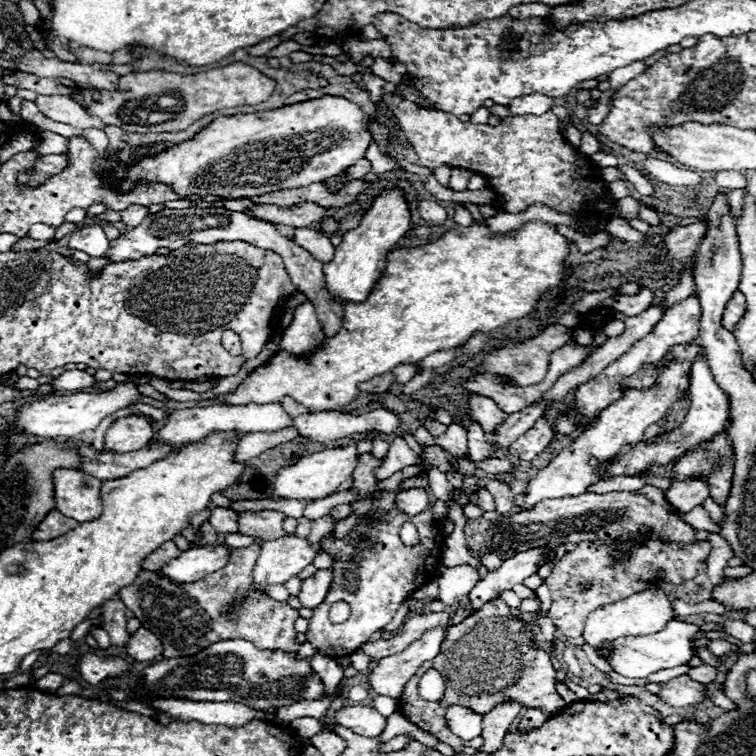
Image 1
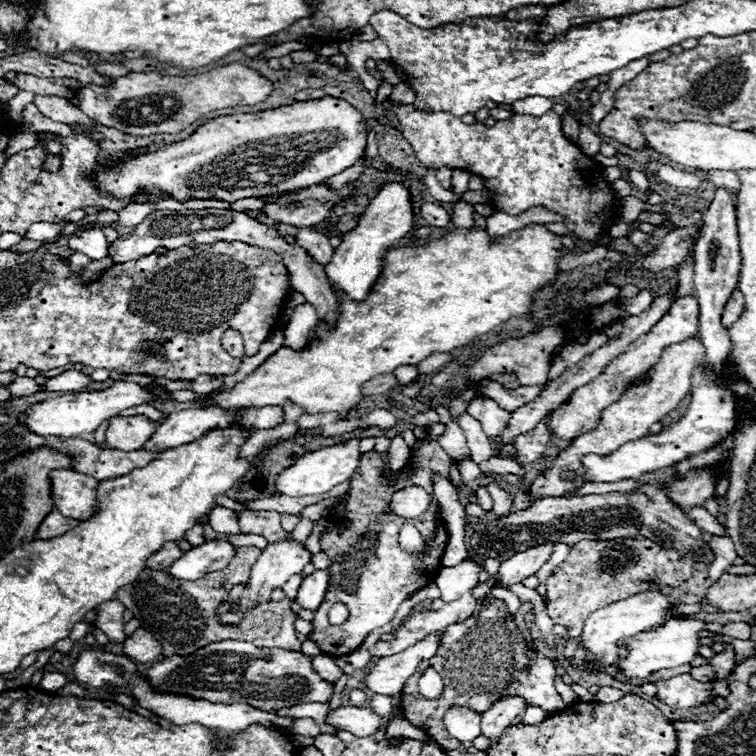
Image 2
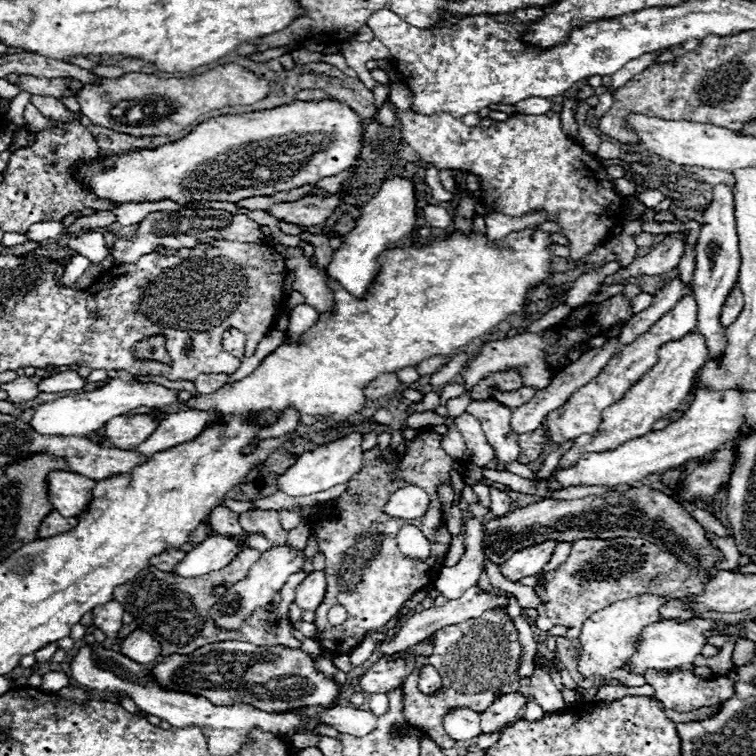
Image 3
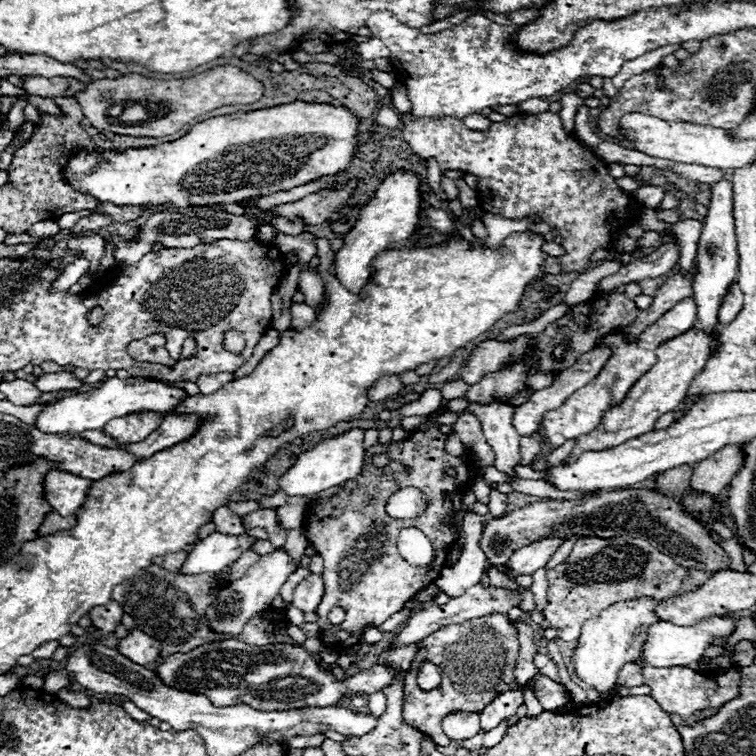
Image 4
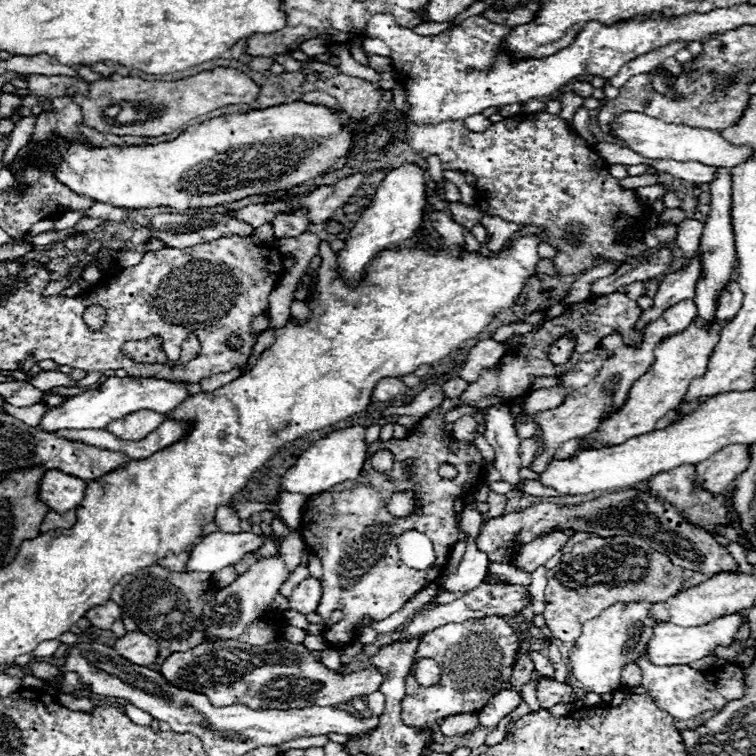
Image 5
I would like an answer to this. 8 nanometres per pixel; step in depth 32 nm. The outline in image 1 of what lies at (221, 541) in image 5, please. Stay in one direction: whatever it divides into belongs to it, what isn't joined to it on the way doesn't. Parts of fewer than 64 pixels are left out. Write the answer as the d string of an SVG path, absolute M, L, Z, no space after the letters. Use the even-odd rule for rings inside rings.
M226 544L196 546L182 552L178 560L172 560L172 564L168 564L168 568L162 568L160 572L176 582L196 582L206 574L224 568L228 564L228 556L230 548Z

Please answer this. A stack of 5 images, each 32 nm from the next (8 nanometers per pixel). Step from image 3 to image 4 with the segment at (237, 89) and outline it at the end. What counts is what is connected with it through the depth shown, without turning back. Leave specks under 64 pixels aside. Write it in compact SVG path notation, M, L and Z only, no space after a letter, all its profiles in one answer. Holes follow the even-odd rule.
M216 66L212 70L206 70L202 74L196 74L192 78L184 80L150 80L140 74L126 74L118 76L116 80L104 78L104 80L94 80L88 84L84 92L78 92L74 98L82 106L86 124L98 128L98 130L108 130L114 134L128 134L128 136L166 136L174 134L180 130L184 124L194 120L200 114L206 114L210 110L222 108L222 106L234 106L234 104L252 104L264 94L264 84L256 82L248 72L236 68L236 66ZM148 100L152 104L160 104L166 108L162 116L156 116L154 120L146 122L144 126L122 126L122 124L112 124L110 118L106 116L106 110L114 104L120 102L142 102Z

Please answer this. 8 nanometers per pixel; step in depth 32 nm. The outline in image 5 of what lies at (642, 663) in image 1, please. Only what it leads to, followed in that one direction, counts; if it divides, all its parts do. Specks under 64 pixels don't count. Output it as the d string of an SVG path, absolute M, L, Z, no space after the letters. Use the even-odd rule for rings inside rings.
M732 614L732 616L722 616L720 620L712 620L708 624L696 626L696 628L676 628L674 624L656 624L654 636L648 642L650 662L656 666L690 664L694 660L708 656L716 648L728 648L728 646L732 646L734 636L738 634L738 628L742 626L742 622L744 622L744 616Z

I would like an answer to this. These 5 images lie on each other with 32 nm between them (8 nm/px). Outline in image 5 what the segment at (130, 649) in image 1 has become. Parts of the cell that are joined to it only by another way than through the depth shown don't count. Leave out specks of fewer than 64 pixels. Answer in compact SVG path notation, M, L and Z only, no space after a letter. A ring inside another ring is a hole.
M128 632L126 636L118 638L112 648L122 658L126 658L128 662L132 662L136 666L146 666L148 668L158 658L158 644L142 632Z

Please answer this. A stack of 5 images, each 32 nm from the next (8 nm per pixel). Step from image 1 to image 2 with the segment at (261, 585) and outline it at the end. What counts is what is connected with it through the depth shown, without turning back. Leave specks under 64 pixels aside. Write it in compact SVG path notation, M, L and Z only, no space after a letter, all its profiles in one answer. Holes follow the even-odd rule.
M284 540L284 542L276 542L276 544L270 544L266 550L262 550L260 558L256 560L256 564L252 566L250 570L250 580L246 584L238 584L236 588L230 590L230 598L226 602L222 602L218 608L216 608L216 618L220 620L220 624L226 624L226 626L238 626L242 616L246 612L250 612L254 606L262 604L262 602L268 602L272 600L272 590L274 588L280 588L284 582L288 582L288 578L292 574L298 574L302 572L302 568L310 562L310 552L306 550L306 546L300 546L298 542L292 542L292 540Z

